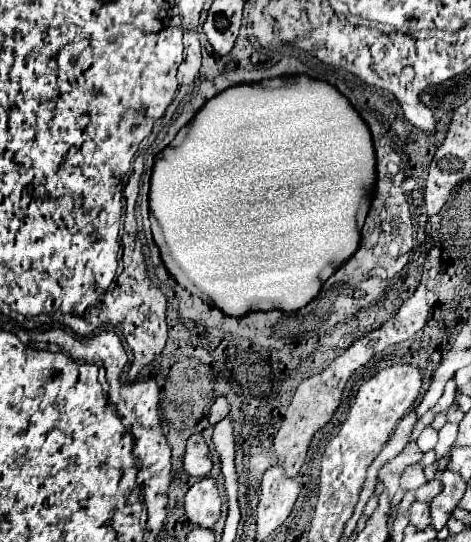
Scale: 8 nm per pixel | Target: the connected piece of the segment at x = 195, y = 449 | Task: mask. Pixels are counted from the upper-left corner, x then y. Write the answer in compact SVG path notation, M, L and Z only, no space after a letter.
M202 434L190 436L184 452L184 472L188 476L204 478L210 470L212 470L212 456L210 456L208 444L204 442Z

